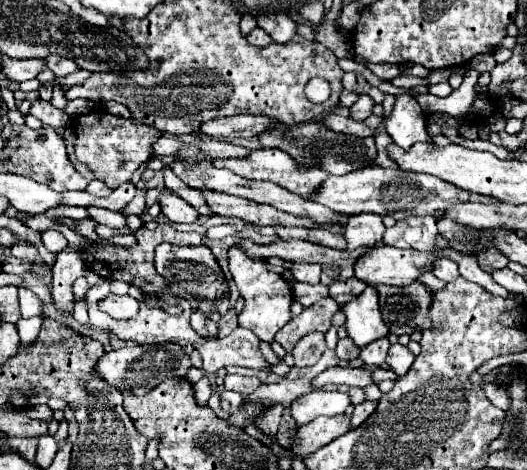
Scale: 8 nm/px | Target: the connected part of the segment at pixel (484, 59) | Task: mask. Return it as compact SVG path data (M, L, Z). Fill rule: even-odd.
M480 54L468 62L468 68L479 73L490 72L496 66L496 61L492 54Z

